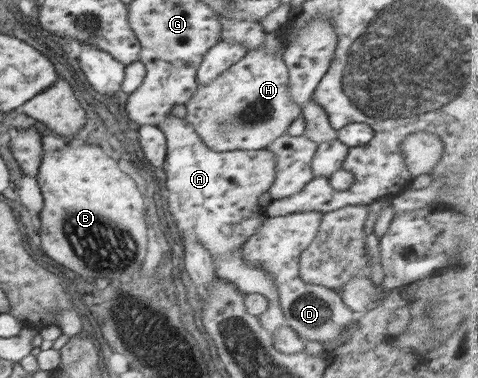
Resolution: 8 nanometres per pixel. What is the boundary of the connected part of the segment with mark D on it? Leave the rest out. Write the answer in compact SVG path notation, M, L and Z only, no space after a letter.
M305 211L285 216L268 217L242 246L243 259L247 263L259 263L263 269L271 272L278 287L280 306L286 320L285 325L295 330L303 340L333 340L343 334L343 330L353 320L351 311L342 302L339 292L327 287L301 281L299 261L301 253L319 237L319 224L323 213Z

